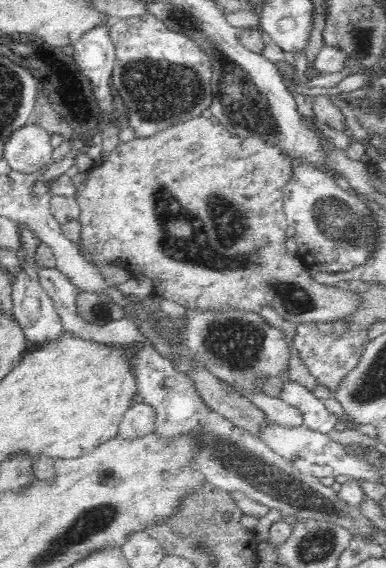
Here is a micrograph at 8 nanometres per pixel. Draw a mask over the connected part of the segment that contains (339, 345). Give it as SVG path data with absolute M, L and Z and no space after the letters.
M340 321L332 323L304 323L298 324L293 338L294 349L306 365L309 373L313 375L320 386L328 387L332 396L336 393L342 378L358 363L360 354L365 345L370 341L368 332L360 328L346 330L346 326Z

